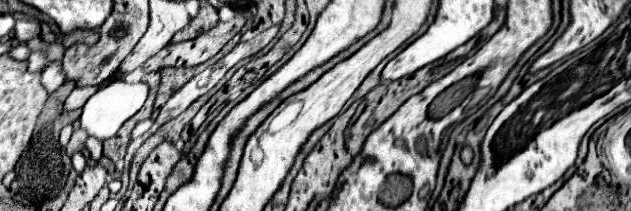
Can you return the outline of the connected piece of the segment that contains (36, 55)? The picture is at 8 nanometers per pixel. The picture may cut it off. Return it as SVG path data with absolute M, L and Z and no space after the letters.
M32 52L32 54L28 56L26 64L28 64L28 72L40 72L40 70L44 70L44 66L46 66L46 56L44 56L42 52Z

